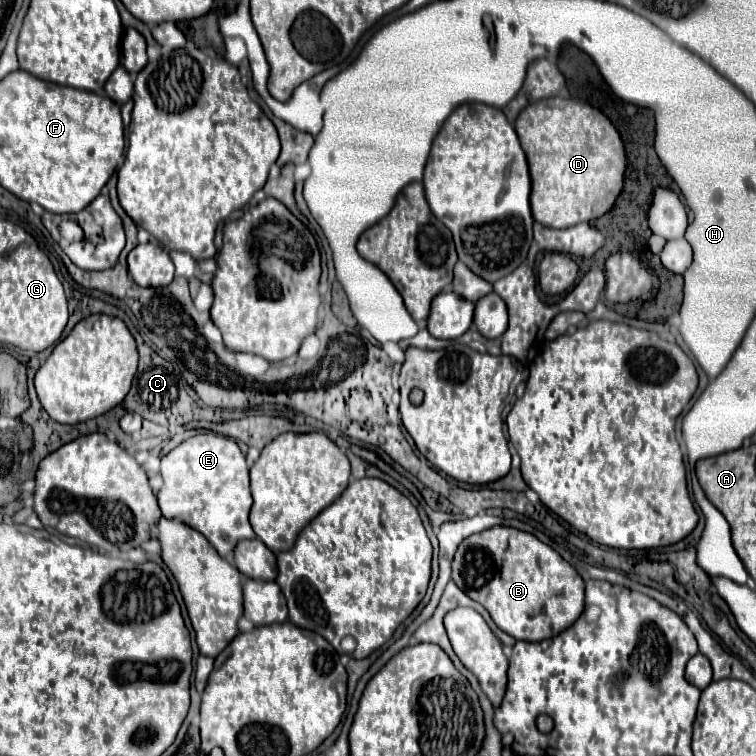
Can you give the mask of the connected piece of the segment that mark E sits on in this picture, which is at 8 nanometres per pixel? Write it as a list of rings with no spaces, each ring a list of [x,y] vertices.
[[[218,433],[190,437],[164,455],[160,471],[164,479],[164,485],[158,493],[162,515],[166,519],[178,519],[202,533],[220,557],[230,555],[238,541],[256,537],[248,521],[252,507],[248,465],[234,439]]]

